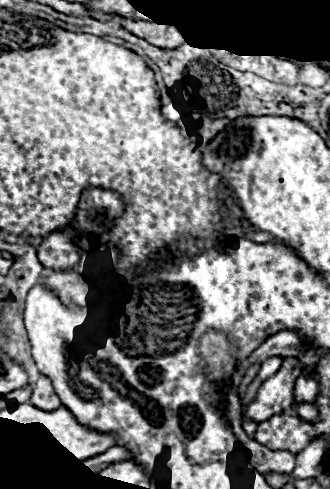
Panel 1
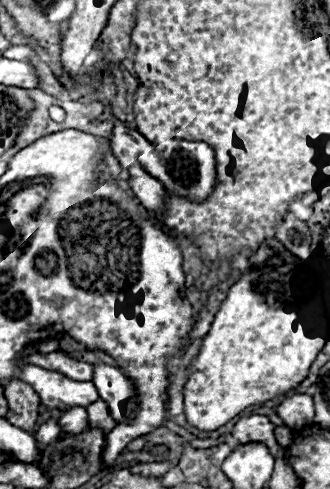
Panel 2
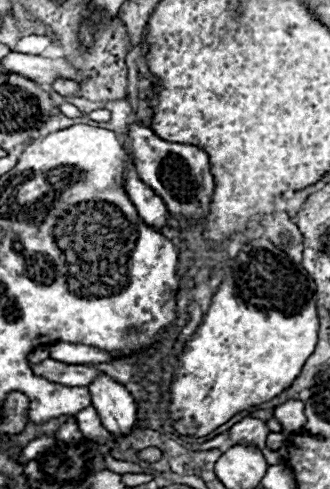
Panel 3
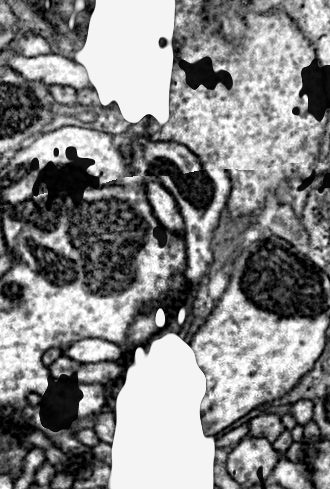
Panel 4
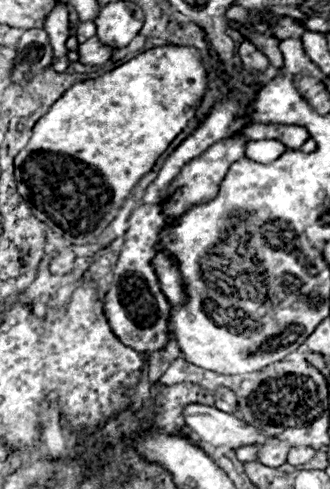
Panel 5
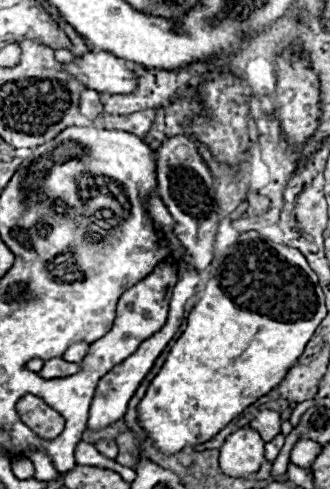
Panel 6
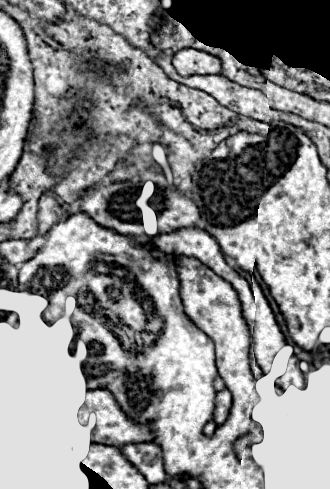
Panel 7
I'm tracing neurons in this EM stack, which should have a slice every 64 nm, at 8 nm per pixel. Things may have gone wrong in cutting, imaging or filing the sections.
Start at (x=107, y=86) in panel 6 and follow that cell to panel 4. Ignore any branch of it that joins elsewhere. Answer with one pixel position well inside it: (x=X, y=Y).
(x=48, y=70)

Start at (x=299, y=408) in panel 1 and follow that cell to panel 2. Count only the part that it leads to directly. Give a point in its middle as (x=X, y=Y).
(x=49, y=432)

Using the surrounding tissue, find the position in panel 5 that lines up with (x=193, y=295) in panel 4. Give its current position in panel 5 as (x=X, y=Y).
(x=156, y=190)

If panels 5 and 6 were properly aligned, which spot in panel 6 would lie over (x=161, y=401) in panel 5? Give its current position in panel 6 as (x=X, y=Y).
(x=148, y=89)

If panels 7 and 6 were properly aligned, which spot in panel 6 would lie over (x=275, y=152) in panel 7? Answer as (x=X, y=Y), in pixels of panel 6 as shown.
(x=291, y=301)

